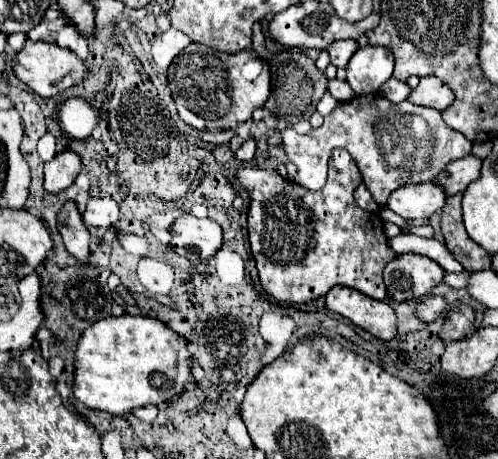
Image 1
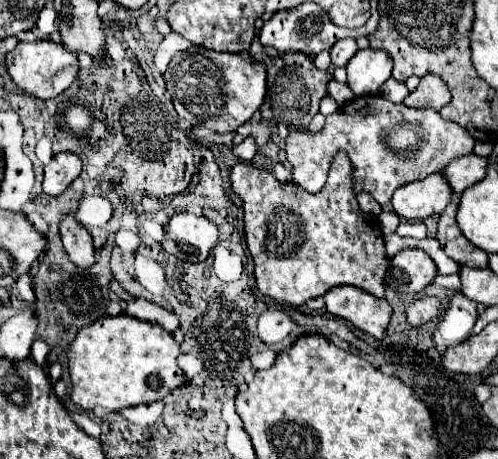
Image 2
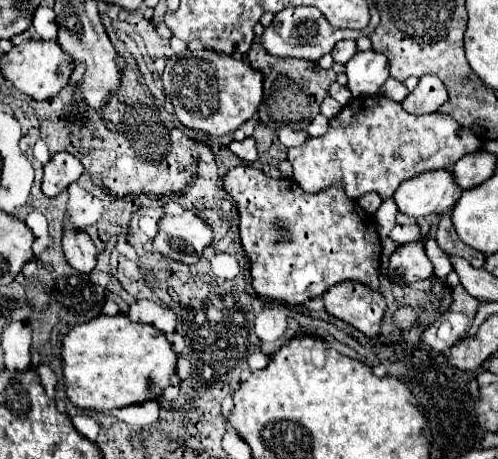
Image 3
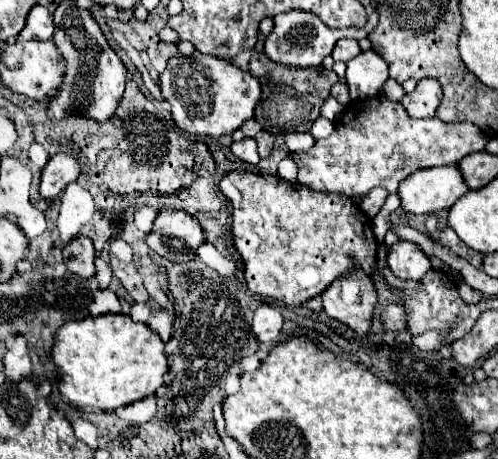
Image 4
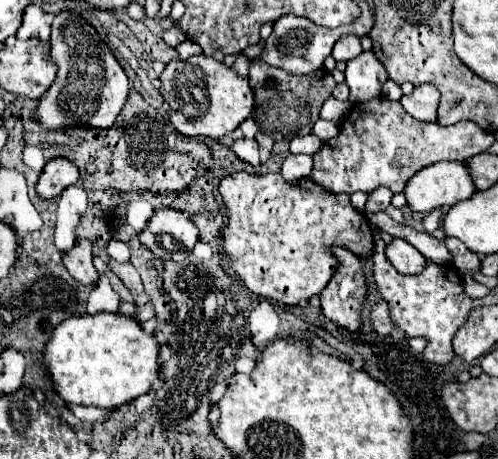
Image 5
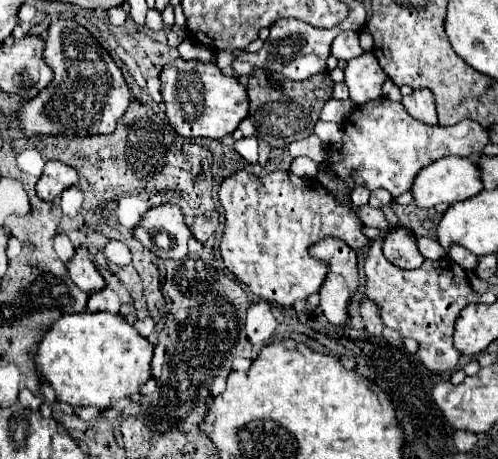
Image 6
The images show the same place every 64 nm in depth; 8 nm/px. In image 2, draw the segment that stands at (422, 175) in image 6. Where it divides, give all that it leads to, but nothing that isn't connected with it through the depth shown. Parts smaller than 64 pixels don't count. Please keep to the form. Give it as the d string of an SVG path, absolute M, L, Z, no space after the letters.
M432 174L400 186L392 196L392 208L408 220L424 220L432 214L442 214L454 192L444 174Z

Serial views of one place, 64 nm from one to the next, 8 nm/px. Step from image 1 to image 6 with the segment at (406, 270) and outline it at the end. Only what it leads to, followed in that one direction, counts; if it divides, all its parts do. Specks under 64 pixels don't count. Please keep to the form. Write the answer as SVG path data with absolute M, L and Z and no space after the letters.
M394 226L392 230L388 230L384 238L384 256L398 268L418 268L418 264L424 262L416 248L412 230L404 226Z

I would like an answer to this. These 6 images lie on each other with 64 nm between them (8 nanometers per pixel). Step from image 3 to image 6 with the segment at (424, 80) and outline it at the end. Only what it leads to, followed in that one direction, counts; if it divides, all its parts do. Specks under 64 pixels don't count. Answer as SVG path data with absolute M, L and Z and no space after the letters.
M424 88L414 90L410 96L402 98L402 104L408 110L408 114L414 116L416 120L424 124L438 124L436 106L432 102L432 92L426 92Z

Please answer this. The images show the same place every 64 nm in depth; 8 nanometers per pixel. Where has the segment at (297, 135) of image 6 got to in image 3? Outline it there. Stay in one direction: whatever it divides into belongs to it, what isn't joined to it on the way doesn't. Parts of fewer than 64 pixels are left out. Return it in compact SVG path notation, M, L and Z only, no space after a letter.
M258 42L248 52L248 64L262 74L264 98L258 106L258 118L272 130L278 130L280 126L306 128L320 114L320 104L328 96L330 84L336 82L334 70L322 70L318 64L308 64L306 60L280 60L268 56Z

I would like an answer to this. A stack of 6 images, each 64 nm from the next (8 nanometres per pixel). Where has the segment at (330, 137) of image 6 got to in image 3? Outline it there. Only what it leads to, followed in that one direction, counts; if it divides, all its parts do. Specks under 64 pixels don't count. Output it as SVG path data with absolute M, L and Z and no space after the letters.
M318 114L306 130L308 130L310 136L324 136L328 132L328 118L322 116L322 114Z

